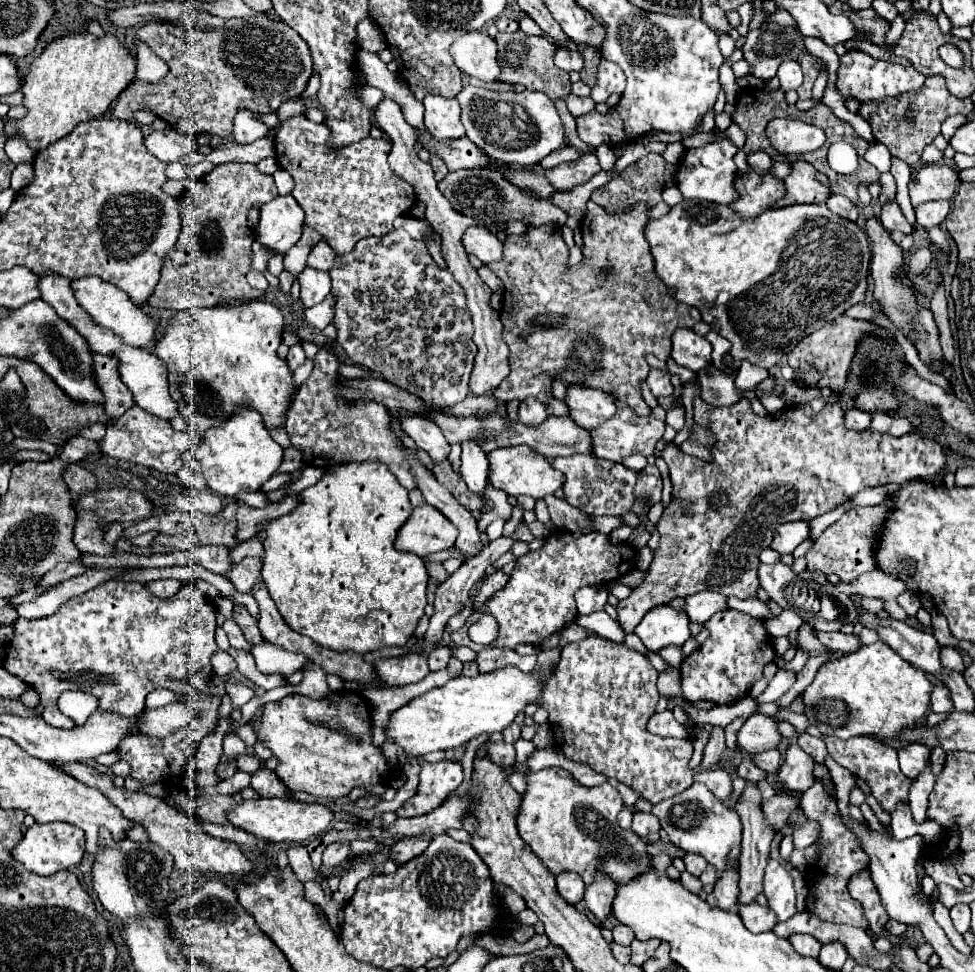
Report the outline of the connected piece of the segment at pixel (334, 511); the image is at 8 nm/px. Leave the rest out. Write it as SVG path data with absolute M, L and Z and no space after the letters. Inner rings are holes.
M350 462L350 464L340 464L330 468L324 478L320 482L316 482L314 486L302 490L300 494L300 504L292 514L286 514L282 518L276 518L270 522L268 530L266 530L266 540L264 540L264 566L262 566L262 578L266 580L268 592L272 596L272 600L278 606L278 612L282 614L284 622L298 634L310 636L316 644L320 644L322 648L330 648L336 652L358 652L358 654L366 654L378 648L392 648L392 646L404 646L416 630L416 622L424 616L424 606L426 602L426 582L428 582L428 574L426 574L426 566L422 562L422 558L410 554L410 552L400 552L394 548L394 540L396 540L396 532L398 528L406 522L406 518L412 512L412 504L408 500L408 490L402 488L402 484L398 482L398 478L386 468L386 464L380 462Z

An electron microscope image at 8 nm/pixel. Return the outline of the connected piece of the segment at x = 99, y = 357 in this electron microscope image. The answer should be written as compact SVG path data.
M92 352L92 360L94 360L92 364L94 382L104 396L106 416L108 420L118 420L134 404L132 394L118 376L118 358L110 354Z

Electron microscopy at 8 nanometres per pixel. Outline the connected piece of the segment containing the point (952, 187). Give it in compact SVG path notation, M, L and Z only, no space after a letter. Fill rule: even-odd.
M928 164L918 168L910 182L910 200L916 208L918 204L932 200L952 200L956 194L958 174L944 164Z

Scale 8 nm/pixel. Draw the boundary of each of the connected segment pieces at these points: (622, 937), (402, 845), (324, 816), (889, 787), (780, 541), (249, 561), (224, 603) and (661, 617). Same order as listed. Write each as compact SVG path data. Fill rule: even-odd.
M624 924L614 926L612 928L612 934L614 934L614 942L618 942L622 946L628 946L634 940L634 932L630 932L630 928L626 928Z
M402 838L392 846L392 860L396 864L404 864L416 856L420 856L428 848L428 840L424 838Z
M260 798L260 800L244 800L240 802L230 814L230 824L264 838L268 842L304 842L308 838L320 836L332 828L334 812L328 810L324 804L306 804L296 800L282 800L282 798Z
M809 726L805 732L821 738L830 752L830 756L844 768L848 768L852 774L860 776L864 782L868 782L872 796L878 800L878 804L890 814L896 810L898 804L908 804L908 794L910 794L910 784L912 780L908 776L902 776L902 770L898 766L898 750L874 740L870 736L858 736L858 738L848 738L848 740L840 740L836 736L823 735L816 726Z
M796 520L794 524L782 524L774 532L772 548L778 550L780 554L792 554L794 548L804 542L810 534L810 522L806 520Z
M246 558L228 572L228 578L238 592L250 592L254 582L260 578L260 566L262 562L258 558Z
M218 596L218 598L214 598L214 600L212 600L212 604L216 606L216 610L218 610L224 618L232 618L234 604L232 604L232 600L230 600L230 598L226 598L226 596Z
M672 606L652 608L642 622L634 630L644 646L652 652L658 652L664 646L682 646L690 634L690 618L684 610L676 610Z

